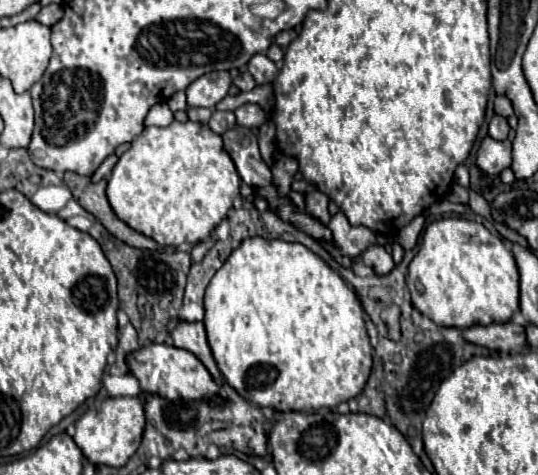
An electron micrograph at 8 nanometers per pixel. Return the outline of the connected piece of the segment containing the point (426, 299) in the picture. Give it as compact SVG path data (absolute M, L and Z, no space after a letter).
M444 217L438 221L432 221L424 235L422 245L416 257L412 259L408 267L408 291L412 297L412 305L430 321L434 321L440 327L458 327L468 329L474 325L490 325L490 319L494 323L506 323L518 313L520 309L520 287L518 287L520 275L514 261L514 255L506 249L506 245L492 235L484 225L460 217Z

